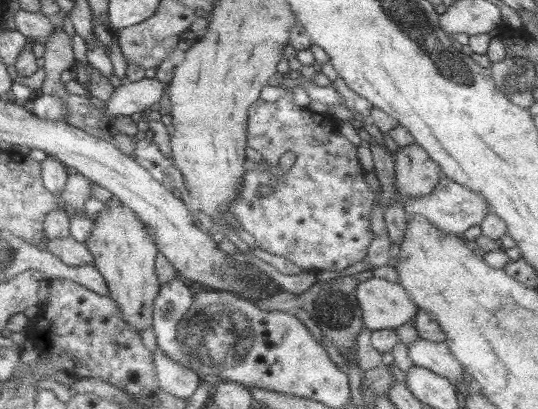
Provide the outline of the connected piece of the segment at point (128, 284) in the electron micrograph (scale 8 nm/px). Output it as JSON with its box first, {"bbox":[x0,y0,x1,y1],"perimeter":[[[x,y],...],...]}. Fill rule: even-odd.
{"bbox":[85,200,161,334],"perimeter":[[[112,200],[112,202],[105,203],[105,208],[101,210],[95,218],[94,230],[92,230],[91,235],[87,238],[85,242],[87,249],[93,254],[94,266],[100,271],[100,274],[105,278],[106,286],[108,286],[108,297],[115,300],[117,307],[121,310],[122,318],[134,328],[135,331],[139,334],[142,328],[152,327],[153,326],[153,302],[156,296],[158,296],[161,290],[161,284],[158,280],[158,275],[155,271],[155,258],[157,255],[157,248],[155,242],[150,238],[146,229],[144,229],[144,225],[141,221],[138,220],[135,212],[132,212],[130,208],[124,206],[122,203],[118,202],[118,200]]]}

